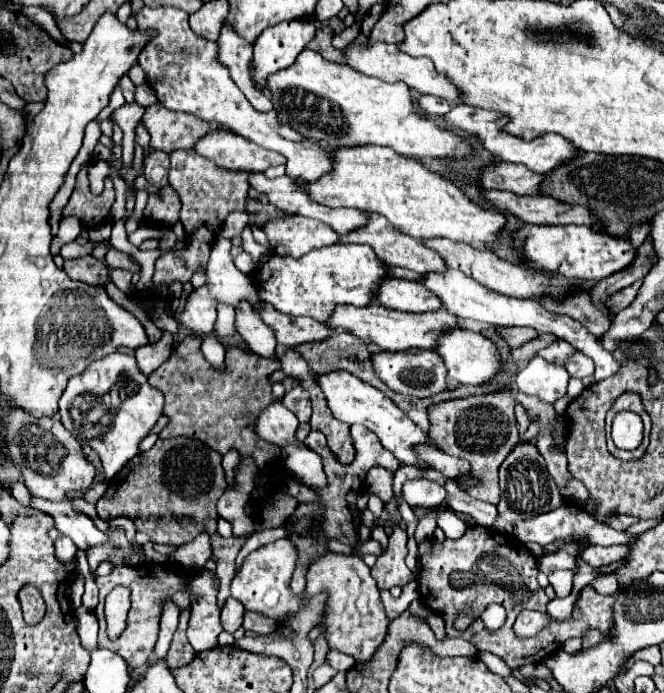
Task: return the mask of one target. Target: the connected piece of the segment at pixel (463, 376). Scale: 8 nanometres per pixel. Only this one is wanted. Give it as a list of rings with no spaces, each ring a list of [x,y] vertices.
[[[461,329],[461,331],[453,331],[453,335],[445,335],[445,339],[441,339],[441,347],[437,347],[437,353],[445,359],[451,383],[467,383],[475,387],[485,385],[491,383],[493,377],[503,367],[503,357],[497,351],[495,343],[491,343],[481,333],[473,333],[469,329]]]

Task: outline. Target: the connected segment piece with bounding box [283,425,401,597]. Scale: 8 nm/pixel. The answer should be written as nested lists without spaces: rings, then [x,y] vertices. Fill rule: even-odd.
[[[353,425],[353,443],[355,443],[355,449],[357,449],[357,457],[351,465],[341,465],[337,463],[335,455],[327,449],[325,445],[325,437],[321,435],[321,431],[311,431],[307,437],[305,437],[305,447],[309,447],[311,451],[317,451],[317,455],[323,459],[323,469],[325,469],[325,475],[327,475],[327,485],[323,489],[319,487],[313,487],[313,491],[319,495],[317,501],[301,501],[297,505],[297,511],[293,511],[293,515],[289,517],[289,521],[285,521],[285,529],[289,531],[289,539],[291,543],[295,545],[297,549],[297,567],[295,567],[295,573],[291,577],[291,591],[301,597],[305,593],[305,575],[309,571],[309,565],[327,555],[329,549],[327,549],[327,543],[329,541],[339,541],[339,543],[345,543],[349,547],[355,547],[359,543],[359,525],[361,525],[361,515],[359,515],[359,509],[357,509],[357,497],[359,493],[365,489],[365,477],[367,477],[367,471],[373,467],[373,465],[383,465],[383,467],[389,467],[391,471],[397,471],[397,467],[401,465],[397,461],[397,457],[387,451],[381,441],[377,439],[377,435],[373,435],[369,429],[365,427],[359,427],[359,425]]]

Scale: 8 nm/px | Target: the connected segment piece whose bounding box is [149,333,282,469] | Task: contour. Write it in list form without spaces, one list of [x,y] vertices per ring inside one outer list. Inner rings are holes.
[[[189,335],[185,337],[173,351],[173,355],[149,375],[149,385],[163,391],[165,407],[163,415],[169,417],[169,423],[159,433],[159,439],[169,439],[177,435],[195,437],[221,455],[229,449],[237,449],[241,457],[253,457],[257,467],[263,469],[271,463],[271,447],[273,461],[279,457],[281,449],[277,445],[267,443],[253,431],[253,415],[265,403],[281,401],[271,393],[271,373],[281,369],[279,359],[265,359],[255,355],[253,351],[243,349],[241,345],[231,345],[225,351],[225,363],[221,367],[211,367],[201,351],[203,337]]]

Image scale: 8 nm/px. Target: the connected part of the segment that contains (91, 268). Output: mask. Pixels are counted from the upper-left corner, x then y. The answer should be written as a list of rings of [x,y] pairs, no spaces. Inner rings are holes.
[[[83,255],[71,261],[63,263],[65,273],[75,279],[75,281],[83,281],[89,285],[103,285],[109,281],[109,269],[103,261],[91,257],[91,255]]]

